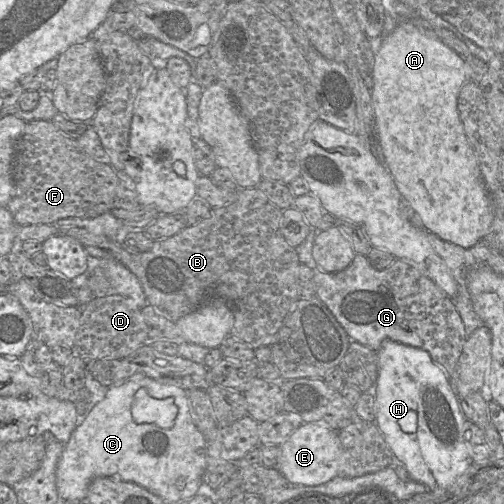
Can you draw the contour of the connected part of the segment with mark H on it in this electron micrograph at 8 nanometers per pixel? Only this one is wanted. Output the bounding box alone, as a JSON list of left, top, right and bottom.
[373,339,472,491]

